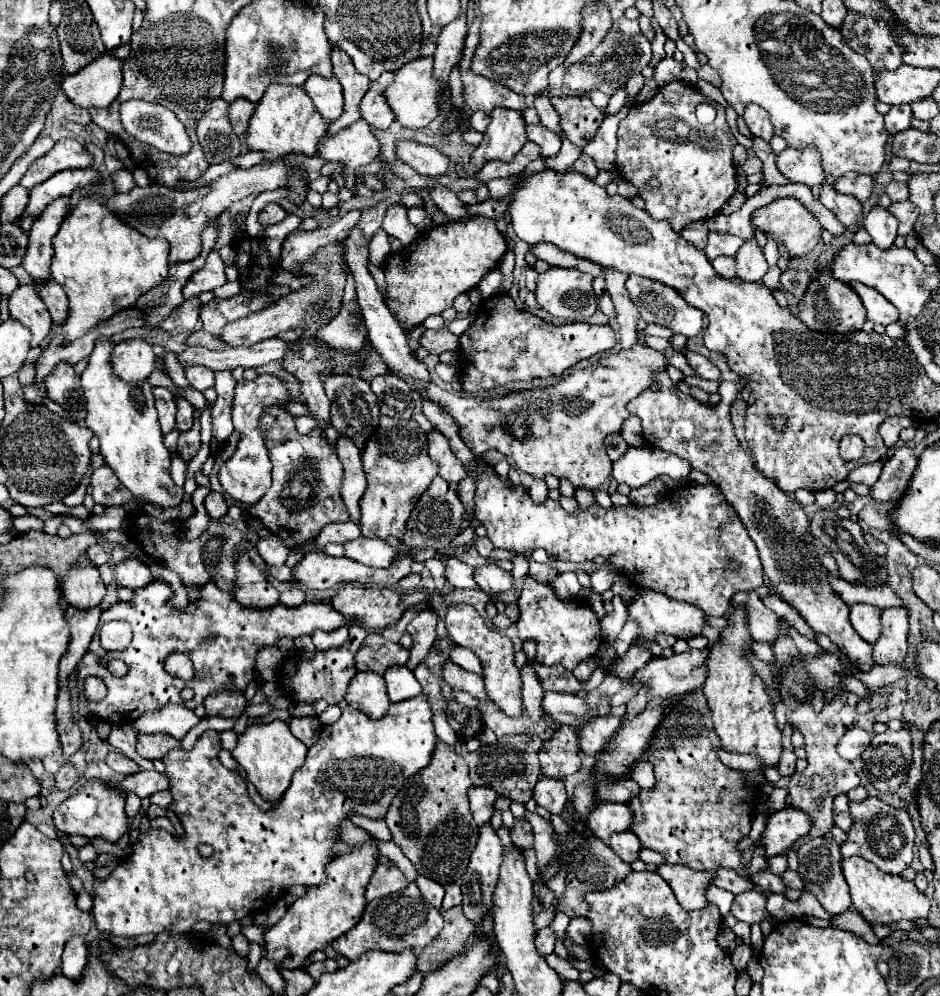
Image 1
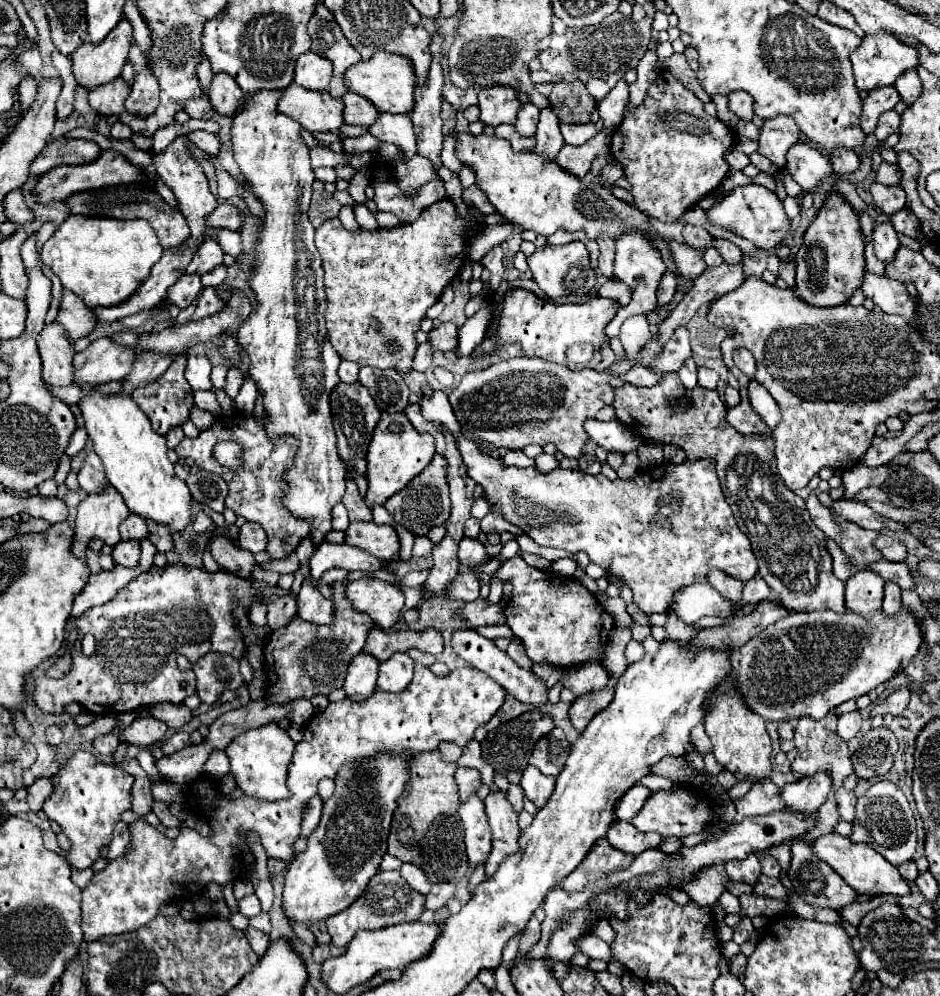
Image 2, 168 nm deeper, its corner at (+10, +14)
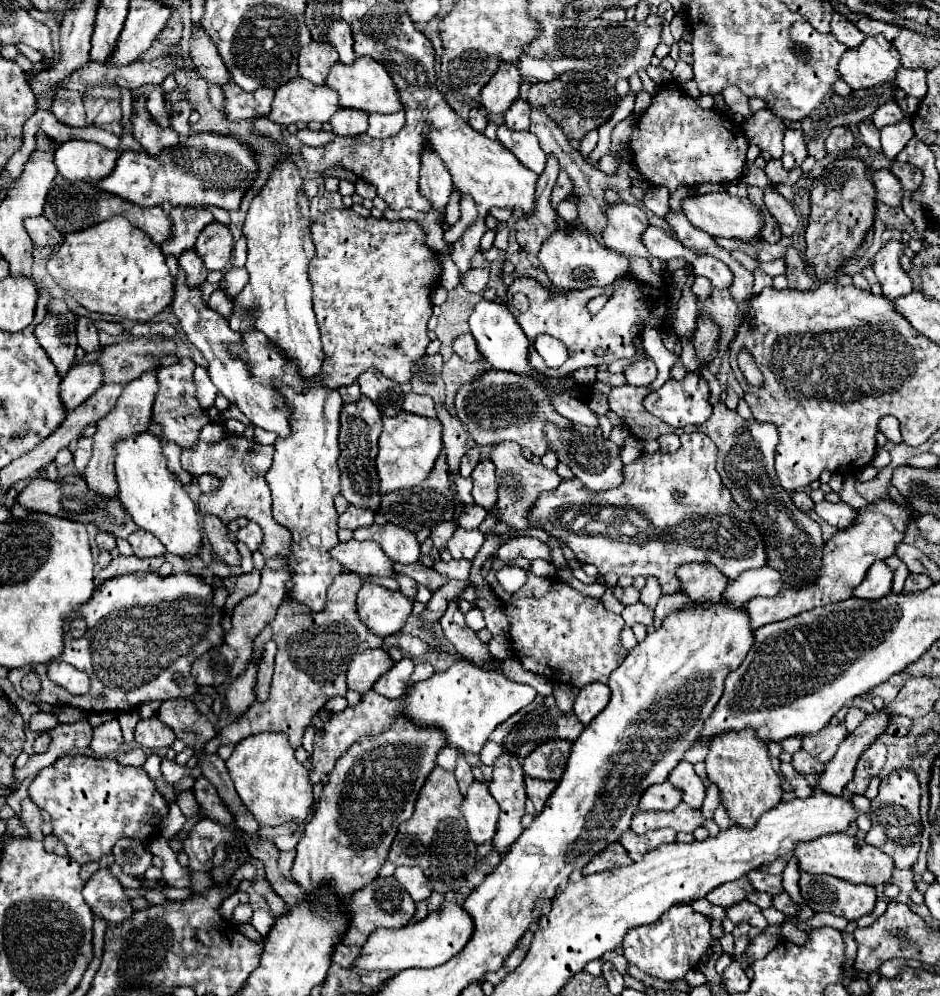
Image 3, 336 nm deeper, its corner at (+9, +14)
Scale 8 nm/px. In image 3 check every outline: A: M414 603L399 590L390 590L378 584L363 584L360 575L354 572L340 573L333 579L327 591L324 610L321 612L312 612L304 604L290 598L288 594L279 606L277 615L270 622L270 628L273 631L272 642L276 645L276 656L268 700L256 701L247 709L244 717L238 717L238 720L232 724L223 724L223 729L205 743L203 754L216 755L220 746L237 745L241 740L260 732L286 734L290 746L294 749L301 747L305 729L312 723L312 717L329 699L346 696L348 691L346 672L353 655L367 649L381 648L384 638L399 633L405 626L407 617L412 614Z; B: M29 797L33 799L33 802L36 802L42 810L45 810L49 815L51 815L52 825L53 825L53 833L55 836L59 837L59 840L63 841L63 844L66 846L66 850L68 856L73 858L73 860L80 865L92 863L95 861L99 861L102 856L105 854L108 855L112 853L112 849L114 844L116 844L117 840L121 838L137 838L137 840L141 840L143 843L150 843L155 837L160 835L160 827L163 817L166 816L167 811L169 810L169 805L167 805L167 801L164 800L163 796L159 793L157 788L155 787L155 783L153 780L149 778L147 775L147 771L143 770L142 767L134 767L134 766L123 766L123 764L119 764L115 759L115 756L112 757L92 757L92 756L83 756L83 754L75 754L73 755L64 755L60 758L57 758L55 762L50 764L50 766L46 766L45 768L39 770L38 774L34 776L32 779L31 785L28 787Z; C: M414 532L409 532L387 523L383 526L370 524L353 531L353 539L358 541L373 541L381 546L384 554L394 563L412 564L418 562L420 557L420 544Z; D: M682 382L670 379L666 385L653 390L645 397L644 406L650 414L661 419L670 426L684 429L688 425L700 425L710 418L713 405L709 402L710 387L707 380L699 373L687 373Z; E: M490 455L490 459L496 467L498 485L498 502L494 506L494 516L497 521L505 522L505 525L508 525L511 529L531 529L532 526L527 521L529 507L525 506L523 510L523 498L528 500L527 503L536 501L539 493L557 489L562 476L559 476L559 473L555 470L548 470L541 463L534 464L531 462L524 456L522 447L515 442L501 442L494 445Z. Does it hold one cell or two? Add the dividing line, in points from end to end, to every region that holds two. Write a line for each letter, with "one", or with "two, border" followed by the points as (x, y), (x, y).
A: two, border (362, 583), (355, 597), (356, 613), (382, 639)
B: one
C: one
D: one
E: one

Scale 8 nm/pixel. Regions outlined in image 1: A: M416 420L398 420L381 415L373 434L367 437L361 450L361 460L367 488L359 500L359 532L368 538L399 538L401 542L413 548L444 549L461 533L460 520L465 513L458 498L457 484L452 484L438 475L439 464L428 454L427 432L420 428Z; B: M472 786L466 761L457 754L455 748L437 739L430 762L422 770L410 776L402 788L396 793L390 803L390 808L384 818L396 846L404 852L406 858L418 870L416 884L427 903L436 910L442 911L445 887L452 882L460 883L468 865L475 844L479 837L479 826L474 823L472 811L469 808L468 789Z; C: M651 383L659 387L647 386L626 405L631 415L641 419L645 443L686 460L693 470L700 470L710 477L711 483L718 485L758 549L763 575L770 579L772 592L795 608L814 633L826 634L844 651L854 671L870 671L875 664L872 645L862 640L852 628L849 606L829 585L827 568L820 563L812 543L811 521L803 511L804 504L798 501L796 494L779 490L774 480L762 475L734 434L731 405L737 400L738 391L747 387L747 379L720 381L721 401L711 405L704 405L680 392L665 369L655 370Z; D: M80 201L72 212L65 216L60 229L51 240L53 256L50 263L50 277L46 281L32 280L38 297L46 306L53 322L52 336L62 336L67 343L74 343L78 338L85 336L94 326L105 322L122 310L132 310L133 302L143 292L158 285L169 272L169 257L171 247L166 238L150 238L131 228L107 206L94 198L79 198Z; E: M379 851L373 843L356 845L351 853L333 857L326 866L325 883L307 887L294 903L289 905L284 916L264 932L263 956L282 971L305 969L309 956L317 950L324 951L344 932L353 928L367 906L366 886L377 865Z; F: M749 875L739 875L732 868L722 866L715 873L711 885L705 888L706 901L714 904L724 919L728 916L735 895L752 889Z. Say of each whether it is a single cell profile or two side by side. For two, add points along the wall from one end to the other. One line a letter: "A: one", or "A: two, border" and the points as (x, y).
A: two, border (437, 474), (417, 499), (407, 518), (405, 533), (400, 539)
B: two, border (419, 875), (425, 875), (445, 886)
C: one
D: two, border (50, 279), (53, 279), (61, 286), (66, 296), (66, 315), (62, 321), (53, 325)
E: one
F: two, border (711, 884), (714, 883), (734, 895)

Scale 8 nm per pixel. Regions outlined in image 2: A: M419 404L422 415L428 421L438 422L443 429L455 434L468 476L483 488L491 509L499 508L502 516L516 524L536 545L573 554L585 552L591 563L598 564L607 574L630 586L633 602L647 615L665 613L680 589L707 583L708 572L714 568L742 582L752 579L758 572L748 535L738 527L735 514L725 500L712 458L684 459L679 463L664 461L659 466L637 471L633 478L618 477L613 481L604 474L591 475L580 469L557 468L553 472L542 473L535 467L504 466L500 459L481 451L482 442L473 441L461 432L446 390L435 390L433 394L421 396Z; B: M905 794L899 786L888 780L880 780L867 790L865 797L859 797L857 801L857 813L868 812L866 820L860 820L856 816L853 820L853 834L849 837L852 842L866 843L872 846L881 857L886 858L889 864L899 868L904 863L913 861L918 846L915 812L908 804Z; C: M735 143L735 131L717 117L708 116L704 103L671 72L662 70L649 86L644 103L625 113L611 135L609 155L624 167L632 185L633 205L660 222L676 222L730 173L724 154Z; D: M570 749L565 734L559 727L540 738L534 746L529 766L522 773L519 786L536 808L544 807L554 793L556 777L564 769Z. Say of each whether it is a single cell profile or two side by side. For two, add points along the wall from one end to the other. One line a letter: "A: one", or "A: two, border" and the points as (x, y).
A: one
B: one
C: one
D: two, border (529, 765), (533, 765), (546, 775), (555, 777)

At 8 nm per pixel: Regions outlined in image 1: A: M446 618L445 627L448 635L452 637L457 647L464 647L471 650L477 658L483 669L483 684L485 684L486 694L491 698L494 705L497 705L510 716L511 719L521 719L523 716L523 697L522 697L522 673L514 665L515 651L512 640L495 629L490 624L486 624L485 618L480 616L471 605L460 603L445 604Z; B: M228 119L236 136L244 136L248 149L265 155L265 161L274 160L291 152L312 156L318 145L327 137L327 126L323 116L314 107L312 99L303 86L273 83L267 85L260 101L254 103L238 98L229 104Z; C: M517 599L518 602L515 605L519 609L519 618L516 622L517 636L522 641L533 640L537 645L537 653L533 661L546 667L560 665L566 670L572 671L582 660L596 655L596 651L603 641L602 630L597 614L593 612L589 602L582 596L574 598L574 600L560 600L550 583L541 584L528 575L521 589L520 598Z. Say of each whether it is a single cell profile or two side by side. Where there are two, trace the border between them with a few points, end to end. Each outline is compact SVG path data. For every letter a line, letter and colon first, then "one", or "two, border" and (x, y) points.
A: one
B: two, border (256, 103), (249, 117), (245, 135)
C: one

